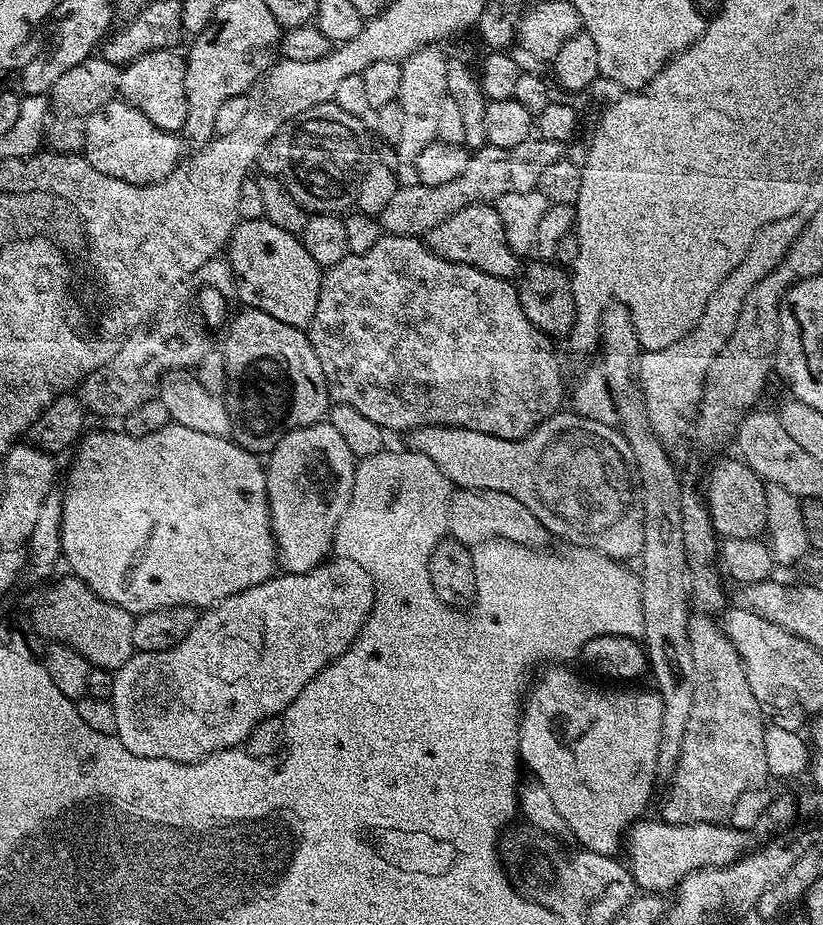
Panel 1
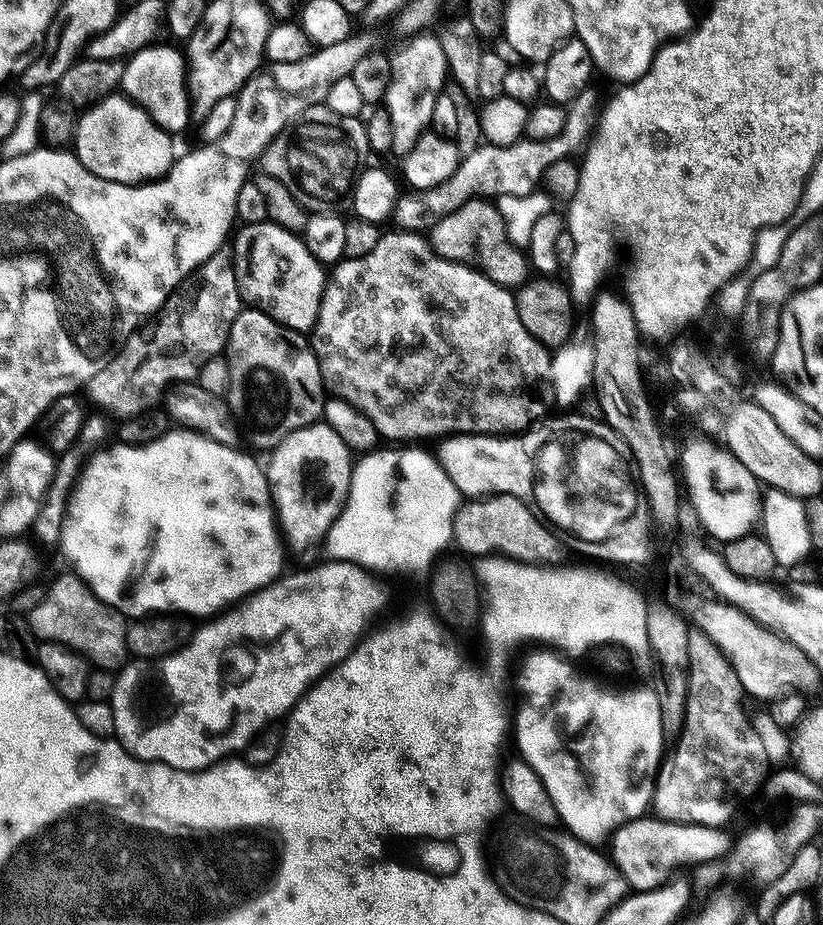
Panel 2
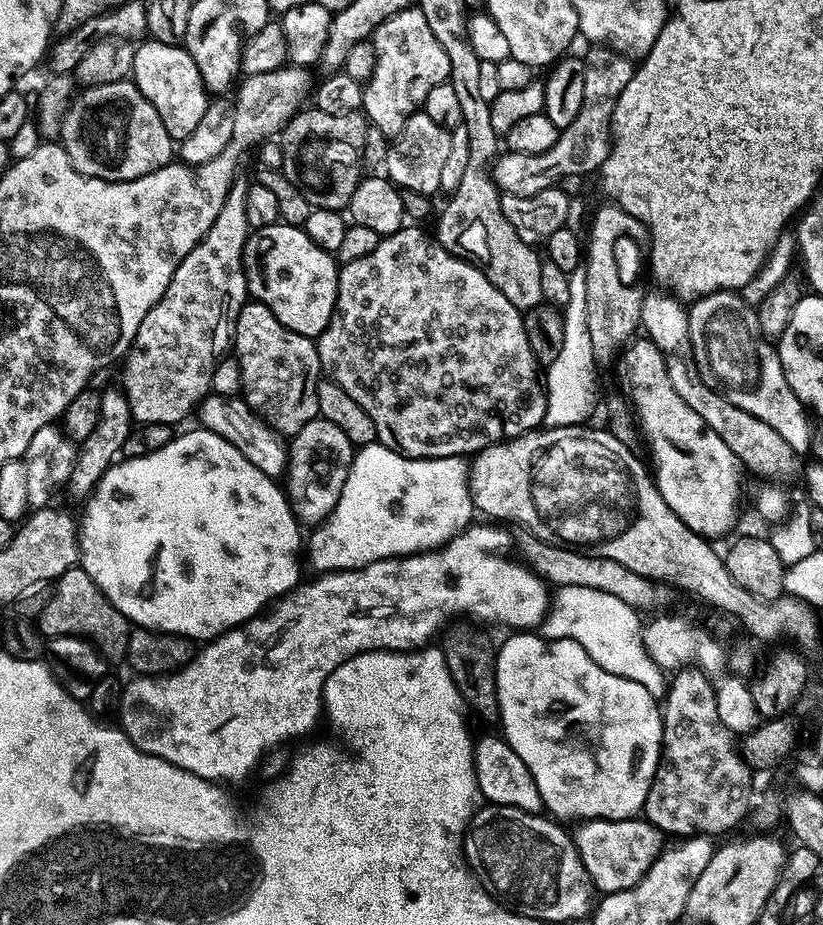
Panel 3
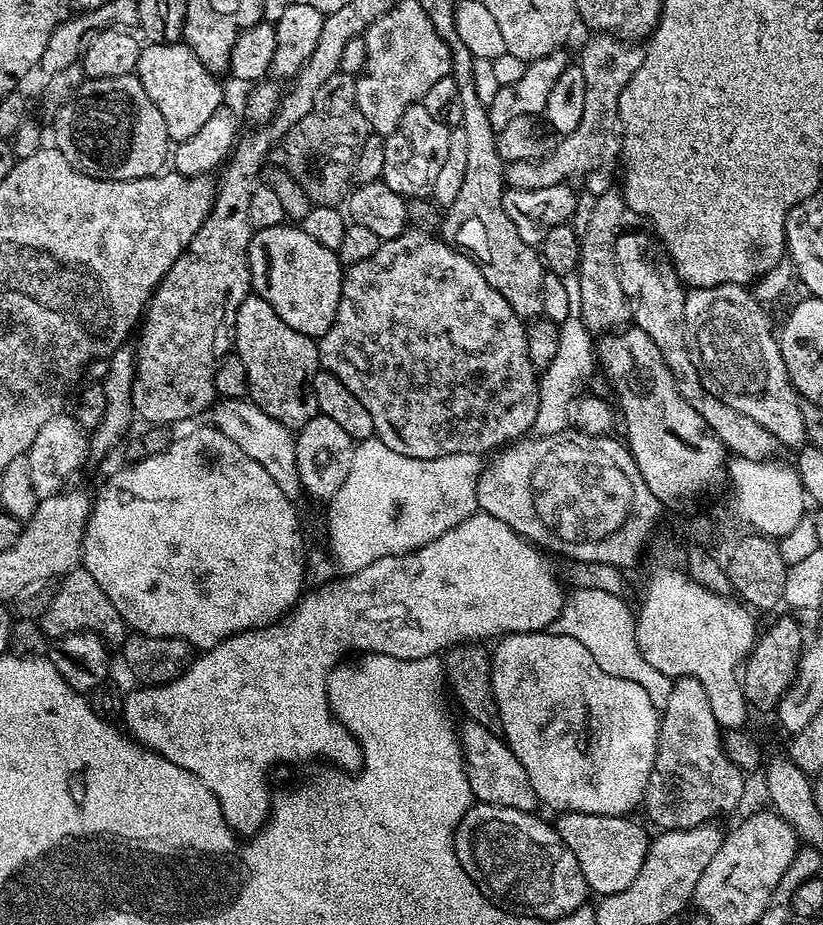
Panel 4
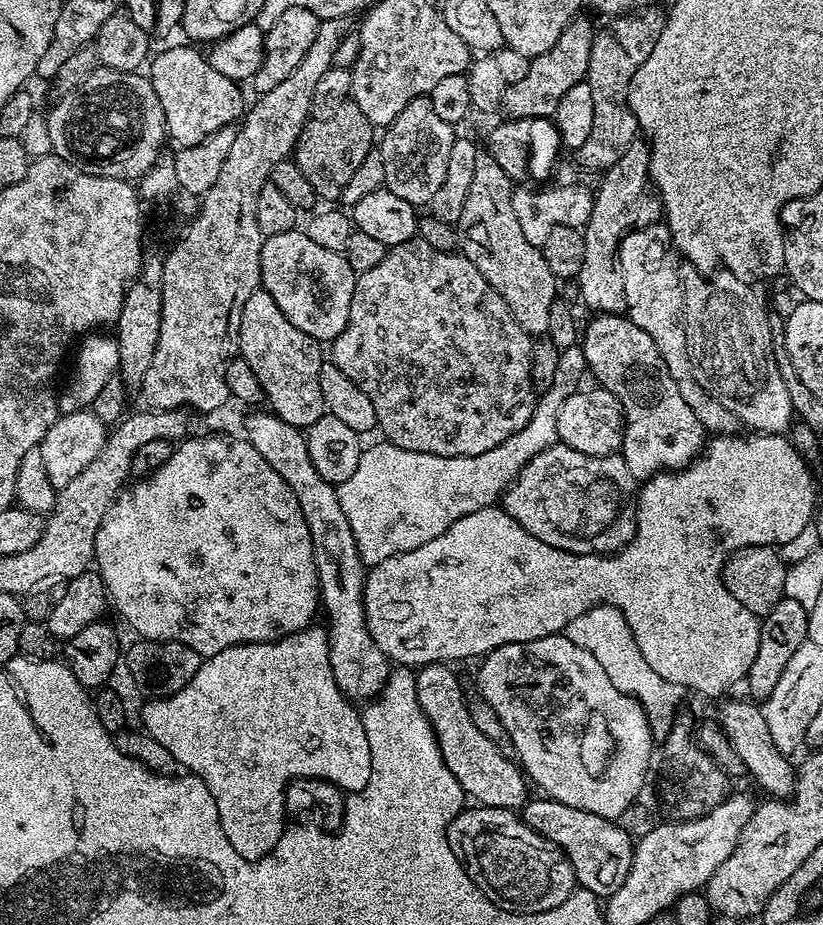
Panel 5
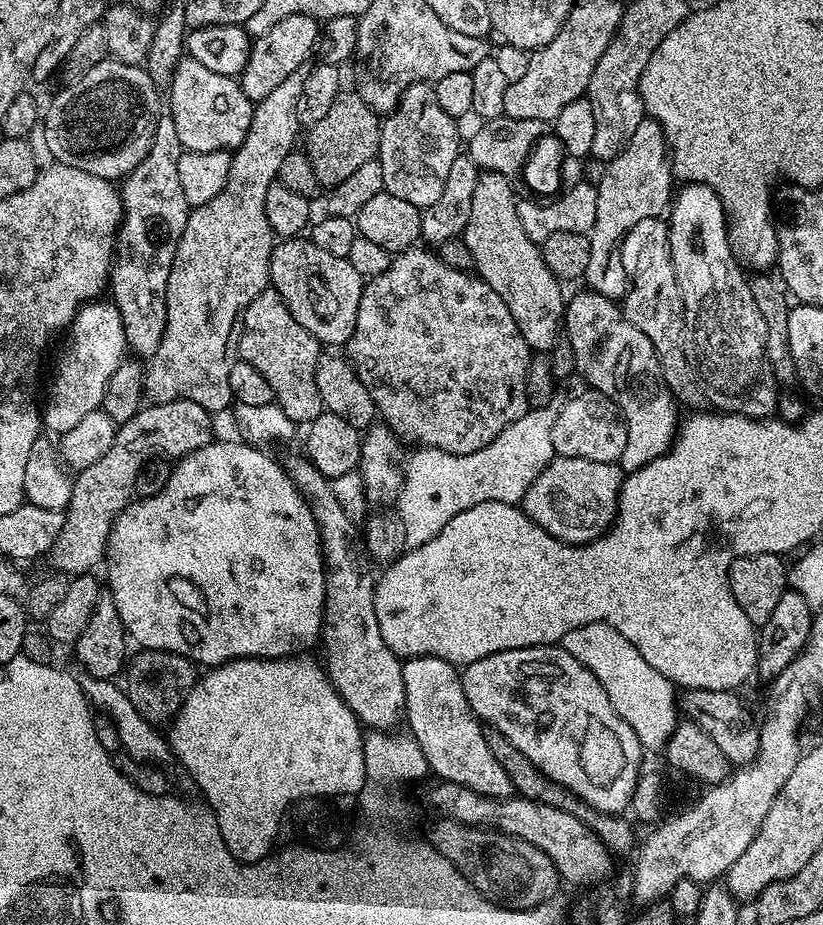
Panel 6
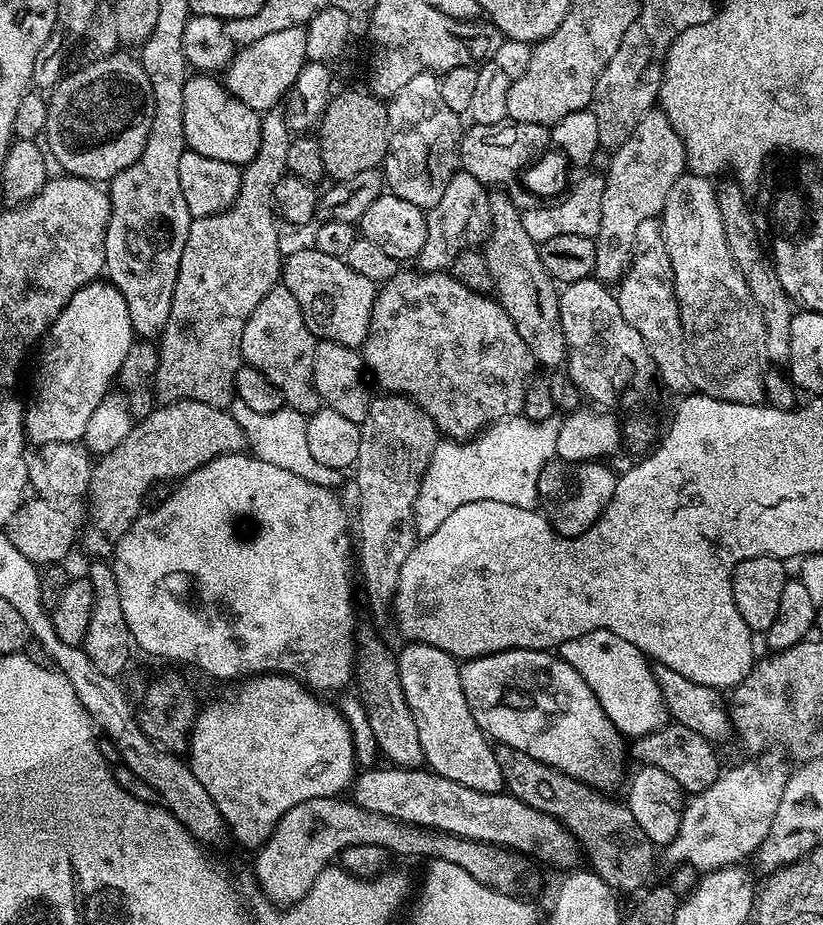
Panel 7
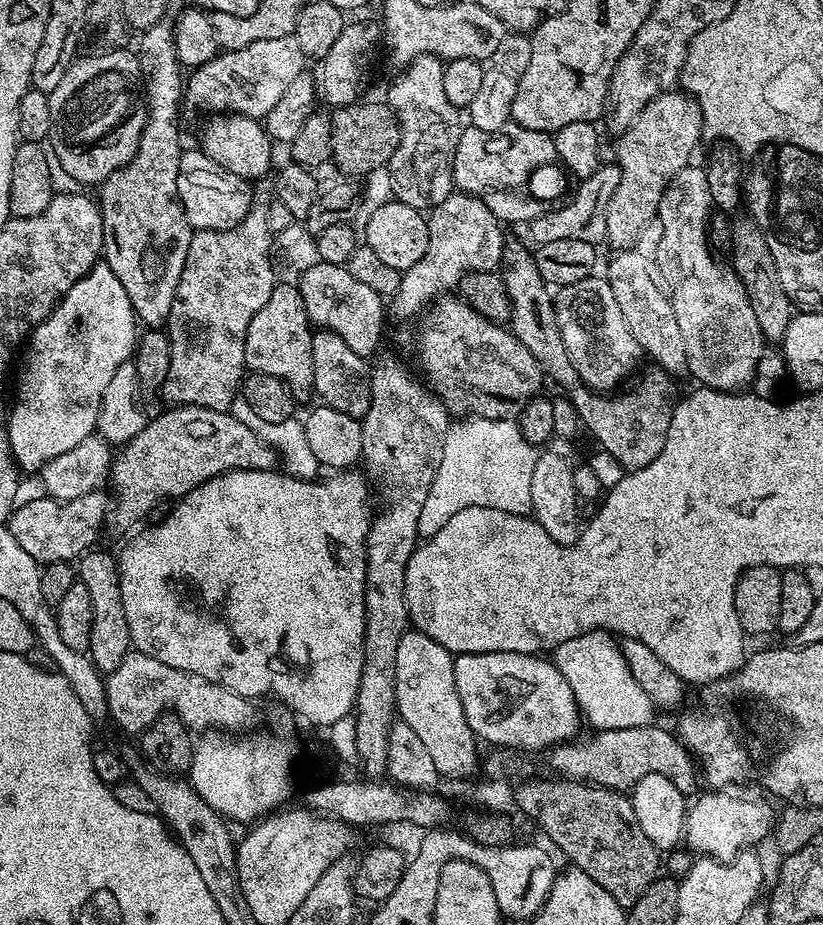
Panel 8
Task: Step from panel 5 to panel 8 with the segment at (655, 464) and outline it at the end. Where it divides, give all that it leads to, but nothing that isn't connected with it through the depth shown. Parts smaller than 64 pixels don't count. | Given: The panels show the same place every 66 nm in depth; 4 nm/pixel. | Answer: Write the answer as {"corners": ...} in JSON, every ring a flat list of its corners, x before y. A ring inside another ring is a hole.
{"corners":[[591,275,580,282,563,285,555,293,554,303,556,306,556,317,558,318,558,330,562,334,562,342,570,354,571,362,578,371,579,378,588,388,602,393,615,391,620,382,625,382,639,369,639,362,643,359,643,352,640,345,630,333,626,326,622,310,615,301,613,288,605,277]]}

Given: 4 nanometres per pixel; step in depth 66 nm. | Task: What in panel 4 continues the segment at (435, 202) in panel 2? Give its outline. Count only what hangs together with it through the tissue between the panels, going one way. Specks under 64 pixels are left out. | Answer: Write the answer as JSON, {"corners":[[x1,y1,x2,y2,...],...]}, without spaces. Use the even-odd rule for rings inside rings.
{"corners":[[592,34,580,52,578,63,586,78,586,106,578,130,567,133,552,153,535,160,514,160,506,168,506,184,518,190,542,190,546,186,563,184,571,175,588,176,596,172,607,160,622,152,622,129,618,102,622,90,642,66,645,49,639,43,629,42,611,34]]}

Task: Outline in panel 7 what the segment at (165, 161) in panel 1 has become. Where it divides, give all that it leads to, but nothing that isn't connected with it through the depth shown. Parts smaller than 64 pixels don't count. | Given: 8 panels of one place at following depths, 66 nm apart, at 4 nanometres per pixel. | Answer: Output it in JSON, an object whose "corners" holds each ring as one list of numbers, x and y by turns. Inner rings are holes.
{"corners":[[135,55,107,56,72,71,51,89,47,97,48,117,44,127,44,136,48,140,46,148,58,158,61,169,67,175,93,182,107,182,122,174,126,166,134,166,134,162,138,162,142,149,146,147,146,138,150,138,150,122,154,114,150,78,146,78,146,70,142,70]]}

